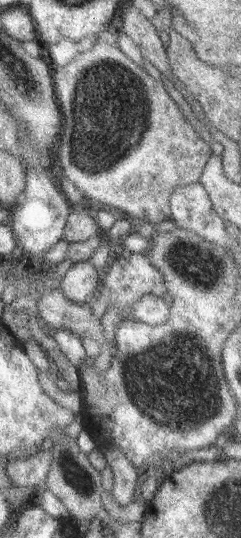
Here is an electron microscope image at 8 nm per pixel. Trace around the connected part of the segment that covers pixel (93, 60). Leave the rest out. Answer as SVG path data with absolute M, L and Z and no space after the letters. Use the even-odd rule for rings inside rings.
M98 39L91 50L78 53L71 62L64 66L54 67L52 77L64 121L64 131L62 131L60 147L58 147L58 162L56 162L57 168L62 167L62 170L59 170L62 175L66 176L75 185L76 189L82 192L84 199L92 199L92 201L100 201L100 203L110 207L116 207L116 209L125 212L127 217L140 218L152 223L164 222L170 219L170 194L178 186L200 182L204 166L213 152L211 151L211 144L198 136L198 133L188 122L186 115L180 110L178 103L174 101L162 85L162 82L150 77L144 68L140 67L132 59L128 59L115 42L108 42L103 39Z

